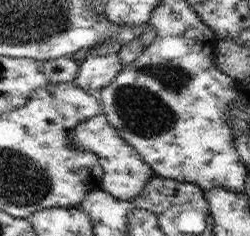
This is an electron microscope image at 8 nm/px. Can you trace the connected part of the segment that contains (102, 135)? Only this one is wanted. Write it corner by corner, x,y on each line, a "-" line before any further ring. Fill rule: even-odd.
101,112
96,117
88,118
70,132
70,142
73,143
73,146
97,156
103,172
100,187
112,194
113,198
133,201
145,190
149,179
153,179
155,176
155,172
141,160
141,157
137,156
137,152
125,142
125,138
121,138
121,134
117,134
118,130
110,125
105,113

